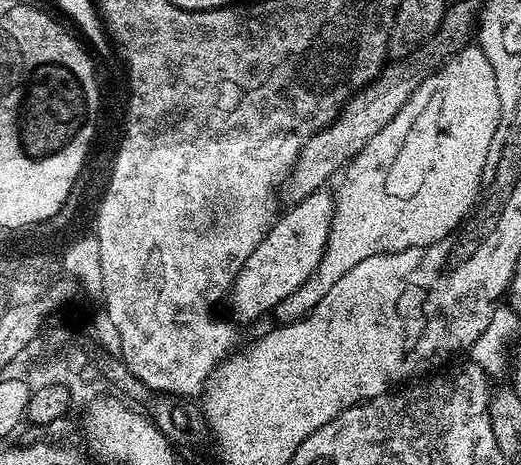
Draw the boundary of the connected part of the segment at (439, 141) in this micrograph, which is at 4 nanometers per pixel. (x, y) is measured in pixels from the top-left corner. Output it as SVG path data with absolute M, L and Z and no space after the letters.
M478 47L465 48L455 54L450 61L440 65L434 73L428 73L417 87L417 91L413 91L413 95L405 103L405 107L401 107L401 111L397 111L397 115L393 115L393 119L389 123L385 123L385 127L381 127L381 131L377 131L377 135L373 135L373 139L369 139L369 143L365 143L365 147L361 147L361 151L342 170L343 182L340 183L339 190L334 190L333 193L335 210L331 220L325 255L321 259L317 271L313 271L313 275L309 275L309 279L305 279L305 283L301 283L301 287L297 287L297 291L293 291L293 295L286 297L276 307L273 311L274 316L279 316L278 320L283 323L299 321L305 314L311 313L313 307L317 307L317 303L321 303L321 299L325 299L325 294L333 288L333 283L337 283L337 279L342 279L347 272L353 271L353 267L357 267L357 263L362 263L363 260L370 259L373 255L385 255L386 253L405 251L409 247L432 245L458 229L467 220L479 200L479 190L483 188L485 159L489 155L489 143L493 143L493 131L497 131L497 123L500 119L501 95L497 95L497 75L493 75L493 63L489 63L489 59L485 59L482 49Z

